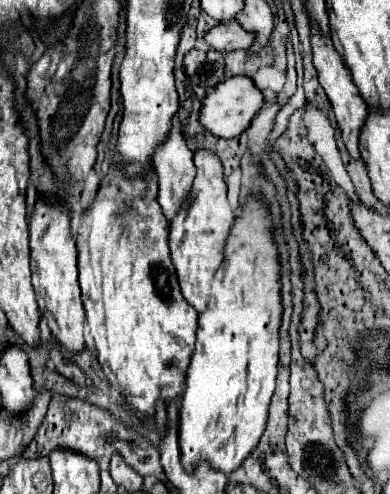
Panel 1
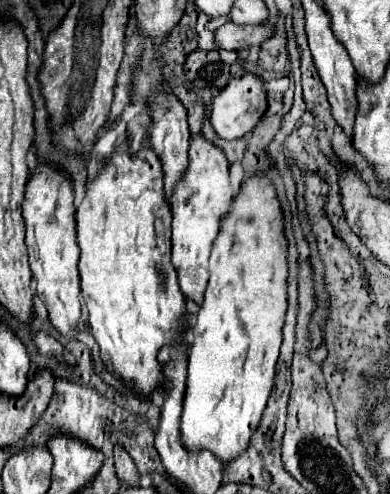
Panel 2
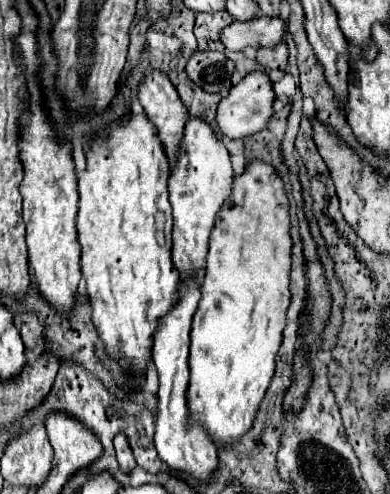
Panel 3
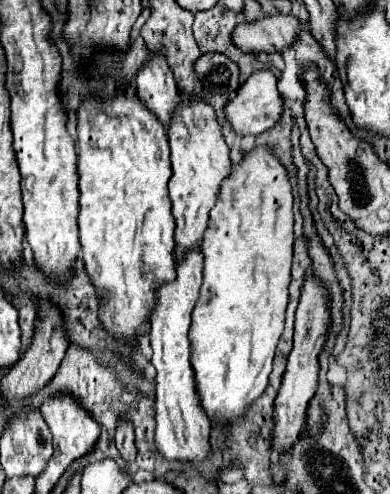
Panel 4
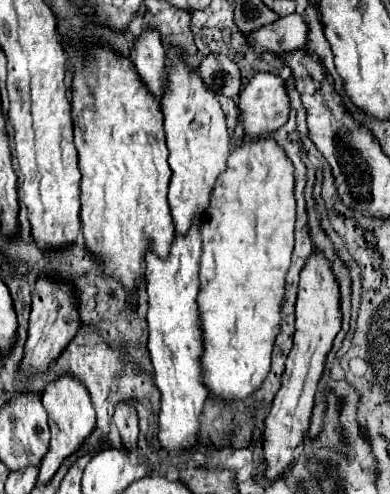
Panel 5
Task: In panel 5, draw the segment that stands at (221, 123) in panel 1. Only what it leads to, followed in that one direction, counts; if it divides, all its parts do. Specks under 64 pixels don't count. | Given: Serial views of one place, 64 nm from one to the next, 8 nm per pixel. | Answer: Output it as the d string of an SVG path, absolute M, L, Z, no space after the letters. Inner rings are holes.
M258 72L242 88L236 108L238 108L238 124L244 128L244 134L248 134L252 138L268 136L270 132L284 126L288 120L290 106L288 106L288 94L284 88L284 80L272 72Z

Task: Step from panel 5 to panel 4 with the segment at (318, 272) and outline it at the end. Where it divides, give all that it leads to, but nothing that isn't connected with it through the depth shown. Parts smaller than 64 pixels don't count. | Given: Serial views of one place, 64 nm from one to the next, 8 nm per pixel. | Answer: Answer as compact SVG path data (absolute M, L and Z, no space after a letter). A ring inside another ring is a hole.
M306 278L304 288L302 288L302 296L300 296L300 304L296 310L294 348L288 356L288 368L286 368L282 388L276 396L276 404L274 404L274 408L276 408L274 410L274 420L276 420L274 450L276 452L284 452L286 448L290 448L292 442L298 438L304 422L306 422L308 402L312 400L312 396L316 392L316 384L318 384L318 370L320 370L318 354L320 354L322 344L324 344L328 320L330 320L330 314L328 314L326 290L322 288L322 284L316 278Z

